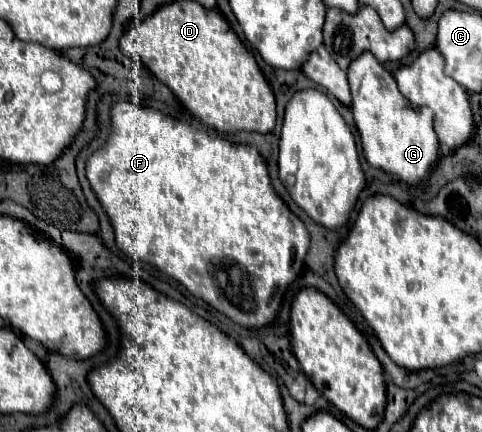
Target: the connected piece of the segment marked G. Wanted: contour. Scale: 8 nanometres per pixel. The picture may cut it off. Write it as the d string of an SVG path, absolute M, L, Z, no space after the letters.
M368 52L352 62L348 68L348 82L352 90L352 114L362 138L366 160L376 168L398 176L402 182L424 190L440 152L432 126L432 110L421 107L418 110L421 114L418 114L400 94L394 76Z

